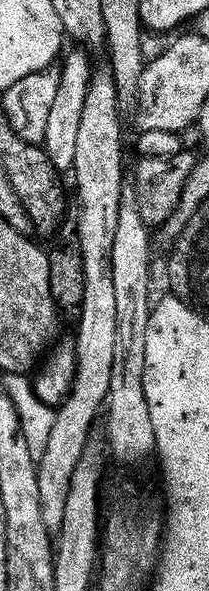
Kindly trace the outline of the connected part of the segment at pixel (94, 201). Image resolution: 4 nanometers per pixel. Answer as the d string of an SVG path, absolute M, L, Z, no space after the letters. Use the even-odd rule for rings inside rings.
M110 73L95 74L90 80L87 96L84 97L84 109L80 118L80 129L76 136L75 161L72 168L74 183L78 186L78 247L82 250L84 261L84 301L82 309L76 316L78 336L72 339L74 345L74 380L70 383L70 392L57 404L52 421L52 431L44 455L37 461L38 476L36 485L40 485L40 517L52 533L62 529L64 505L68 502L68 493L72 485L72 473L86 451L90 439L90 426L94 418L103 410L106 395L109 393L109 382L112 374L113 345L116 332L115 286L113 284L112 245L115 240L117 213L120 210L122 178L122 115L120 112L118 87Z

